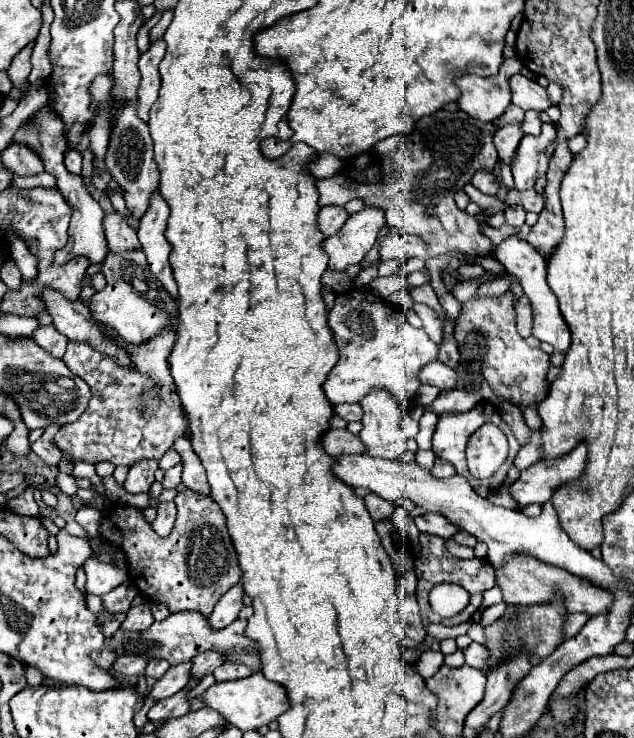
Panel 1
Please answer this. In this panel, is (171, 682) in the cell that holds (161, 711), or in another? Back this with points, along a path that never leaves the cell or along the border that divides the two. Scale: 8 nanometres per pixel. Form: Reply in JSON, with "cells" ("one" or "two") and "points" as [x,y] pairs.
{"cells":"two","points":[[157,701],[178,694],[178,691],[185,689]]}

